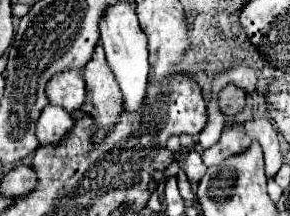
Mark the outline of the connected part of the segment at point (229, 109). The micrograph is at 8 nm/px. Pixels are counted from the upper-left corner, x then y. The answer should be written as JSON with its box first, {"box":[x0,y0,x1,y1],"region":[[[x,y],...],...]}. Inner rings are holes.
{"box":[219,85,245,115],"region":[[[227,85],[227,89],[223,89],[219,93],[219,109],[223,109],[223,113],[227,115],[235,115],[245,107],[245,91],[235,87],[235,85]]]}

